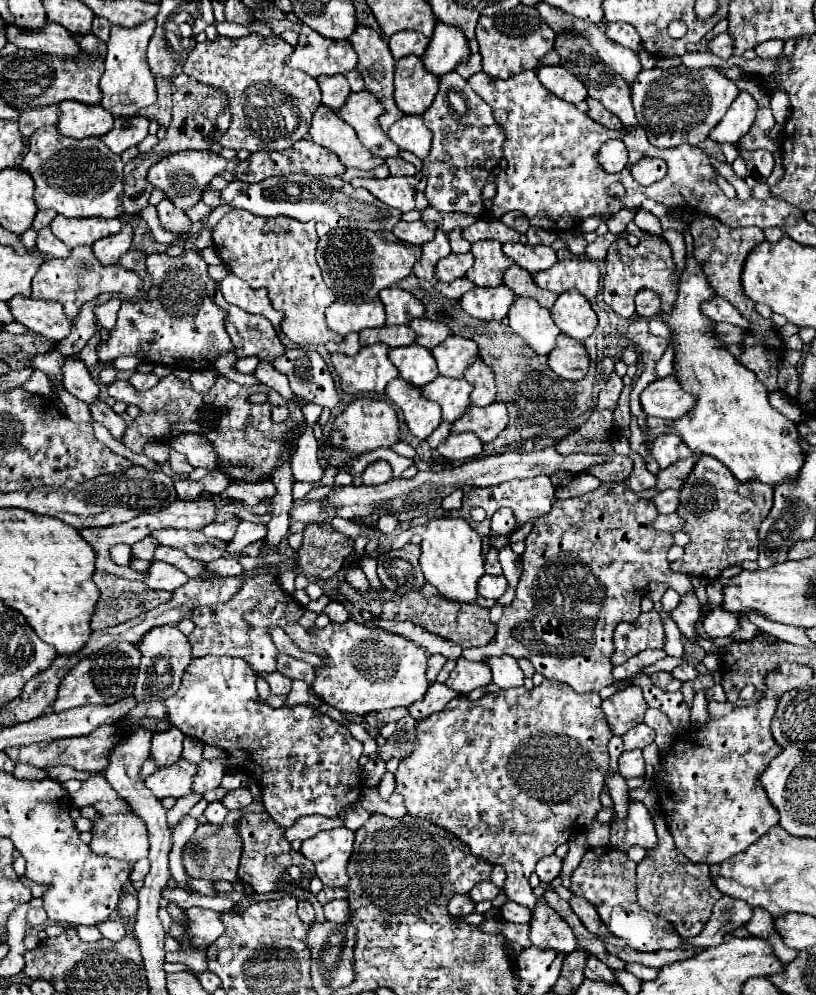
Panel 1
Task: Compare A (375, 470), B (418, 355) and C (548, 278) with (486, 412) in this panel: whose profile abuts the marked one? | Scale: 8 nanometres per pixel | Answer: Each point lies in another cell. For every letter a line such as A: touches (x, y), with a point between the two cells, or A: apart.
A: apart
B: apart
C: apart

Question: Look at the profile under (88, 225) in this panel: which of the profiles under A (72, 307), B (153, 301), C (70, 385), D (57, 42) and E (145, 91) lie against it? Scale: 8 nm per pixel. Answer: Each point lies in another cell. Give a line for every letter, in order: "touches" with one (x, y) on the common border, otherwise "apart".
A: touches (81, 245)
B: apart
C: apart
D: apart
E: apart

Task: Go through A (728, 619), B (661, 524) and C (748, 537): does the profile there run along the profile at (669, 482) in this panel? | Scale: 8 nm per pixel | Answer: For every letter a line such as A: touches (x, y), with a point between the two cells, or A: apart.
A: apart
B: apart
C: touches (690, 474)

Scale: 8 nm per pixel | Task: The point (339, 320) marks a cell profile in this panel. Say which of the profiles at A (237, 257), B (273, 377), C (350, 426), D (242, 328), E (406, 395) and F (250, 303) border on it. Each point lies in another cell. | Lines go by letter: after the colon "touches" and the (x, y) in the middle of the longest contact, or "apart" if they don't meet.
A: touches (327, 323)
B: apart
C: apart
D: apart
E: apart
F: apart

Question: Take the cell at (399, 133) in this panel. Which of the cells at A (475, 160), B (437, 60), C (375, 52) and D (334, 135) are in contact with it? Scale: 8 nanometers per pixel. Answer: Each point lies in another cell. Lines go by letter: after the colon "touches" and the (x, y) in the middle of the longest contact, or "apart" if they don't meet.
A: touches (432, 136)
B: apart
C: touches (395, 121)
D: apart

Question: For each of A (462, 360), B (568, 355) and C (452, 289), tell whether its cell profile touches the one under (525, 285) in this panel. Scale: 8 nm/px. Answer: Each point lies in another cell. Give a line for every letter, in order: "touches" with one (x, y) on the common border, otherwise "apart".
A: apart
B: apart
C: apart

